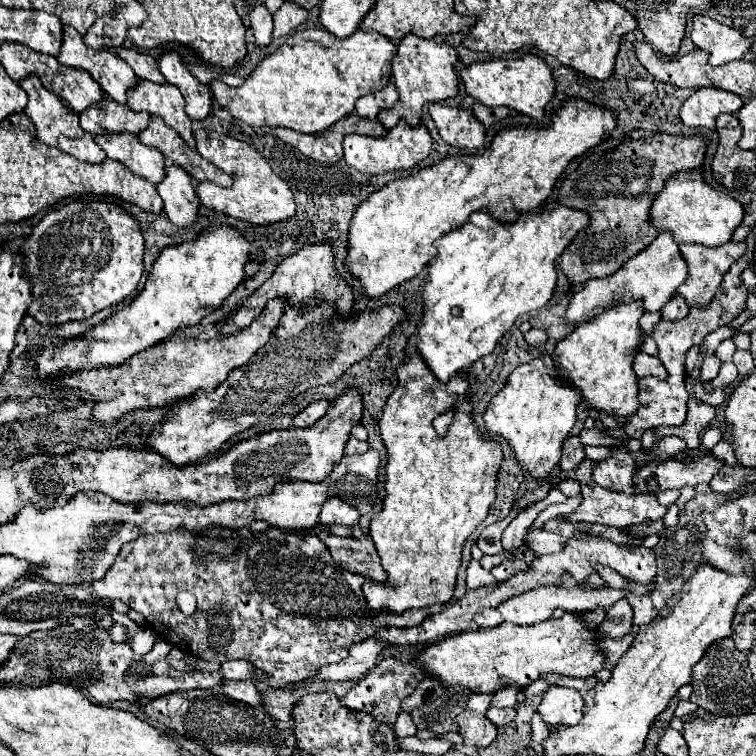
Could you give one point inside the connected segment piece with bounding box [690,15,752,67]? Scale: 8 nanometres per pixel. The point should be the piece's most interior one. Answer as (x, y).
(724, 44)

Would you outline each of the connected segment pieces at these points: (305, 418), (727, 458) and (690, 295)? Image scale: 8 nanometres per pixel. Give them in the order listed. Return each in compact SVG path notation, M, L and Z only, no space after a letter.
M314 401L314 403L310 403L300 415L294 417L294 425L300 427L300 429L314 425L318 419L322 419L326 415L328 405L330 405L328 401Z
M720 441L716 447L712 447L712 455L714 455L716 459L724 461L724 463L730 465L730 467L738 465L738 463L736 463L736 457L734 457L734 451L732 451L732 445L730 445L728 441Z
M730 241L730 243L724 243L720 247L712 247L712 249L704 247L704 245L694 245L694 243L680 243L678 249L680 249L680 255L684 257L684 261L688 265L688 277L678 287L676 295L684 297L688 307L706 309L712 303L712 299L714 299L714 295L716 295L716 291L718 291L718 287L722 283L724 273L730 269L732 263L736 263L746 253L746 243L744 241L742 243L732 243Z

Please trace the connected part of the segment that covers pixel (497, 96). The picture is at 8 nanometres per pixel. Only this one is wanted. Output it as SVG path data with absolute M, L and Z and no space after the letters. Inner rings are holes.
M524 55L522 59L494 59L494 61L474 63L470 67L462 67L460 77L466 87L466 93L476 101L480 101L482 105L488 107L504 105L536 121L544 119L546 111L544 107L552 101L556 93L556 81L552 77L550 67L536 55Z

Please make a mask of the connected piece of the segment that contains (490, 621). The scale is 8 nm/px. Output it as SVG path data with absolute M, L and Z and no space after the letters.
M484 609L484 611L478 611L474 615L474 623L478 627L484 627L484 629L490 629L490 627L498 627L502 623L502 615L498 609Z

